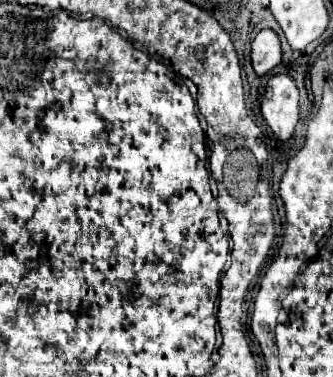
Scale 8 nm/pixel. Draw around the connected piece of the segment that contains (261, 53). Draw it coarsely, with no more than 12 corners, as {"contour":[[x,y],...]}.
{"contour":[[263,29],[251,43],[259,77],[281,63],[275,31]]}

